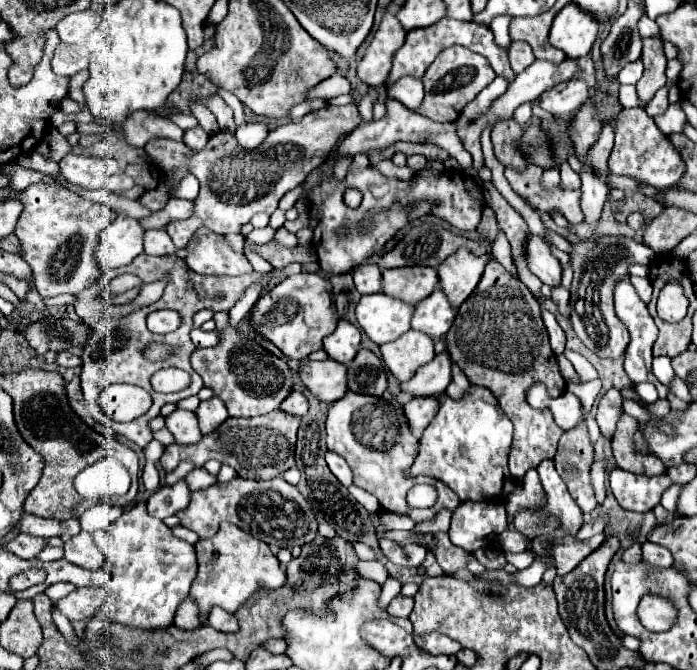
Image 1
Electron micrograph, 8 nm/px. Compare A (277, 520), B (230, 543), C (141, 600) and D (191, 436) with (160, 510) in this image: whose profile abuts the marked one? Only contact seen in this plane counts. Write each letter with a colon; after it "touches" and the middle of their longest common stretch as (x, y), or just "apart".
A: touches (186, 505)
B: apart
C: touches (149, 514)
D: apart

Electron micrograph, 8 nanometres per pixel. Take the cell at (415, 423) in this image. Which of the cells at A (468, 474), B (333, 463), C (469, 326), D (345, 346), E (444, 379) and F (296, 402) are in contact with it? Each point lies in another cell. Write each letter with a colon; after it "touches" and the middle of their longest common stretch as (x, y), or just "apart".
A: touches (434, 417)
B: apart
C: apart
D: apart
E: touches (422, 397)
F: apart

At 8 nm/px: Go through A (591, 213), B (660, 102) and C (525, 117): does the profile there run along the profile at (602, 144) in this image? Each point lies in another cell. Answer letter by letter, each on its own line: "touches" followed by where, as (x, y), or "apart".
A: touches (594, 172)
B: apart
C: apart

